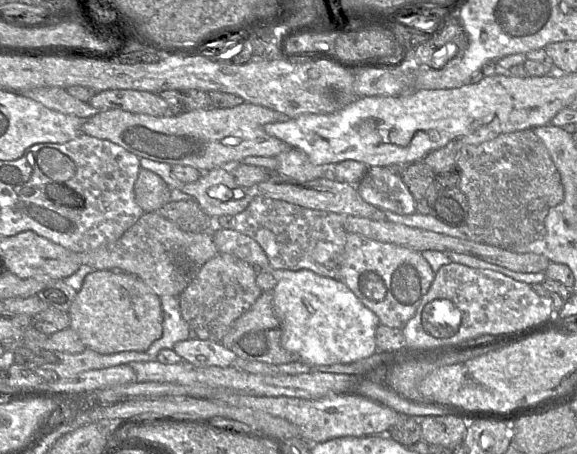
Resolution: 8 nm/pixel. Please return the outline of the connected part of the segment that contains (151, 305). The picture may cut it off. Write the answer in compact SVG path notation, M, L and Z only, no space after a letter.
M109 269L89 273L69 309L70 328L86 348L101 354L145 351L163 333L160 297L136 275Z

